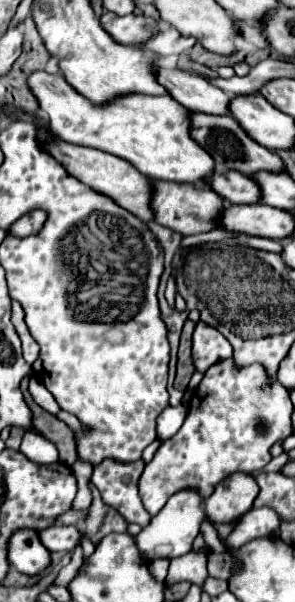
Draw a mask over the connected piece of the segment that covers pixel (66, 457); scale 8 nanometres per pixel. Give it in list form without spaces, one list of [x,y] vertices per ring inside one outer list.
[[[28,378],[22,380],[22,392],[24,392],[24,398],[26,398],[30,410],[34,412],[34,428],[58,448],[62,464],[72,466],[72,464],[78,460],[78,450],[76,450],[76,436],[74,436],[74,432],[72,432],[62,420],[58,420],[54,414],[46,412],[42,406],[38,406],[38,404],[34,402],[32,394],[28,392]]]

